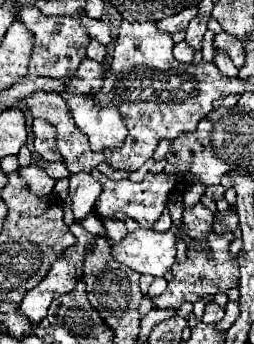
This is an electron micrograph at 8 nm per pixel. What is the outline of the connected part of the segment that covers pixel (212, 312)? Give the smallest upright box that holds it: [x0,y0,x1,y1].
[203,303,225,323]

